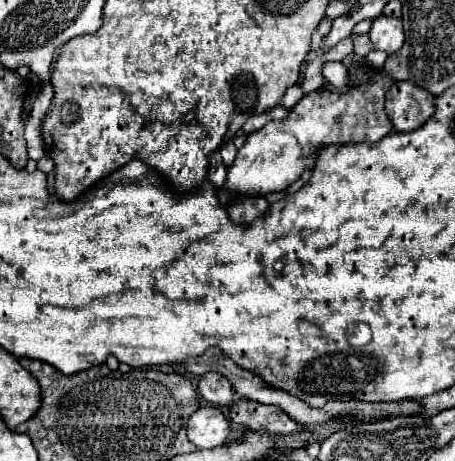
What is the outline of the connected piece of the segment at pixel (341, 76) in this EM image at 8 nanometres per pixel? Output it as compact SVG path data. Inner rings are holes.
M328 62L324 64L322 68L322 74L326 80L330 80L330 84L336 88L336 90L342 90L348 86L348 70L342 62Z

